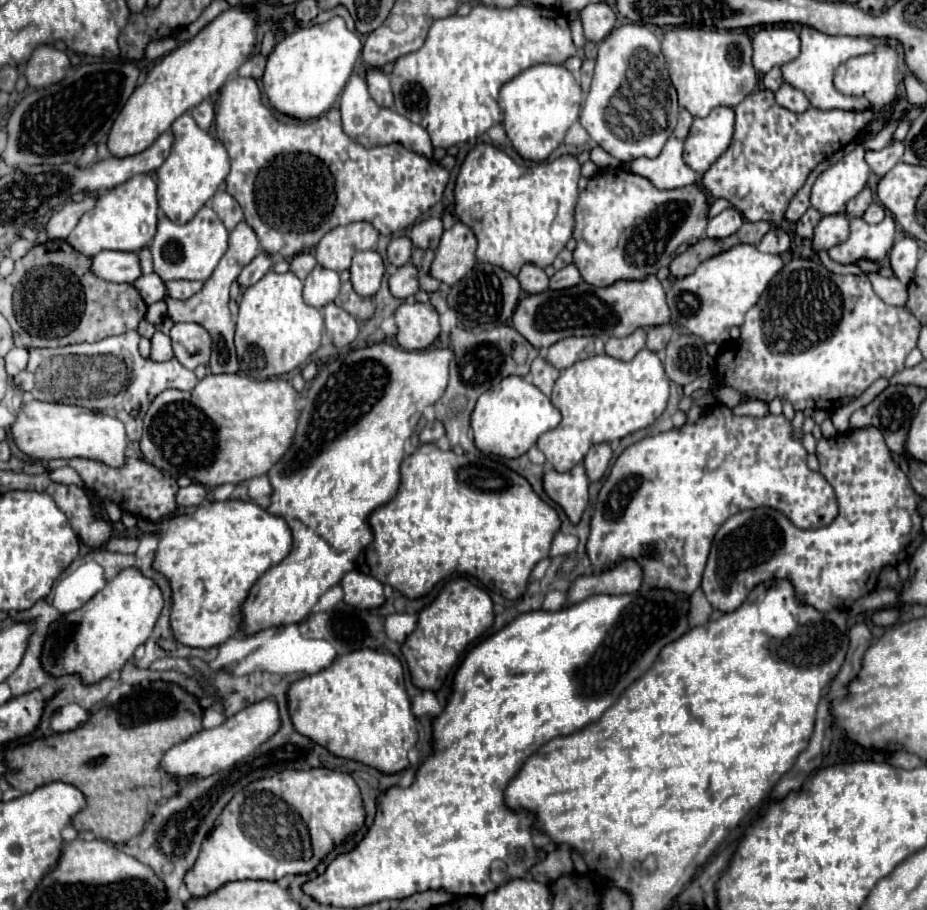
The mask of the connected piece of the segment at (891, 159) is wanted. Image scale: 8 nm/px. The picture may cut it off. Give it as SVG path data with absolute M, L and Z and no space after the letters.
M890 142L884 150L880 152L874 152L874 150L868 150L866 152L866 162L868 166L872 168L874 174L878 176L884 176L890 168L894 168L894 164L900 162L904 154L904 144L902 142Z

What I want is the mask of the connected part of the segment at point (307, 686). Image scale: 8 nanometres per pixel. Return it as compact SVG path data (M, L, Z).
M356 650L348 656L338 656L336 662L312 676L296 680L288 690L288 708L294 728L328 748L332 754L348 760L368 764L384 774L396 774L408 766L408 750L416 746L416 716L412 714L412 704L404 686L404 670L400 660L390 652L378 650Z

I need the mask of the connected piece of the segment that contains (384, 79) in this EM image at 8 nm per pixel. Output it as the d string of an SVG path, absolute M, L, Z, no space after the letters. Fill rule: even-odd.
M376 68L368 70L368 72L366 72L366 84L368 84L370 96L372 96L380 106L392 108L394 96L392 96L390 80L388 80L388 76L386 76L382 70L376 70Z

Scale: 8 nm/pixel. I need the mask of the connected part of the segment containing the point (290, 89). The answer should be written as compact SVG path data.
M334 16L332 20L306 30L296 30L280 44L276 44L268 56L262 84L270 104L298 120L312 120L328 112L344 90L360 50L362 42L358 32L350 32L344 18L340 16Z

